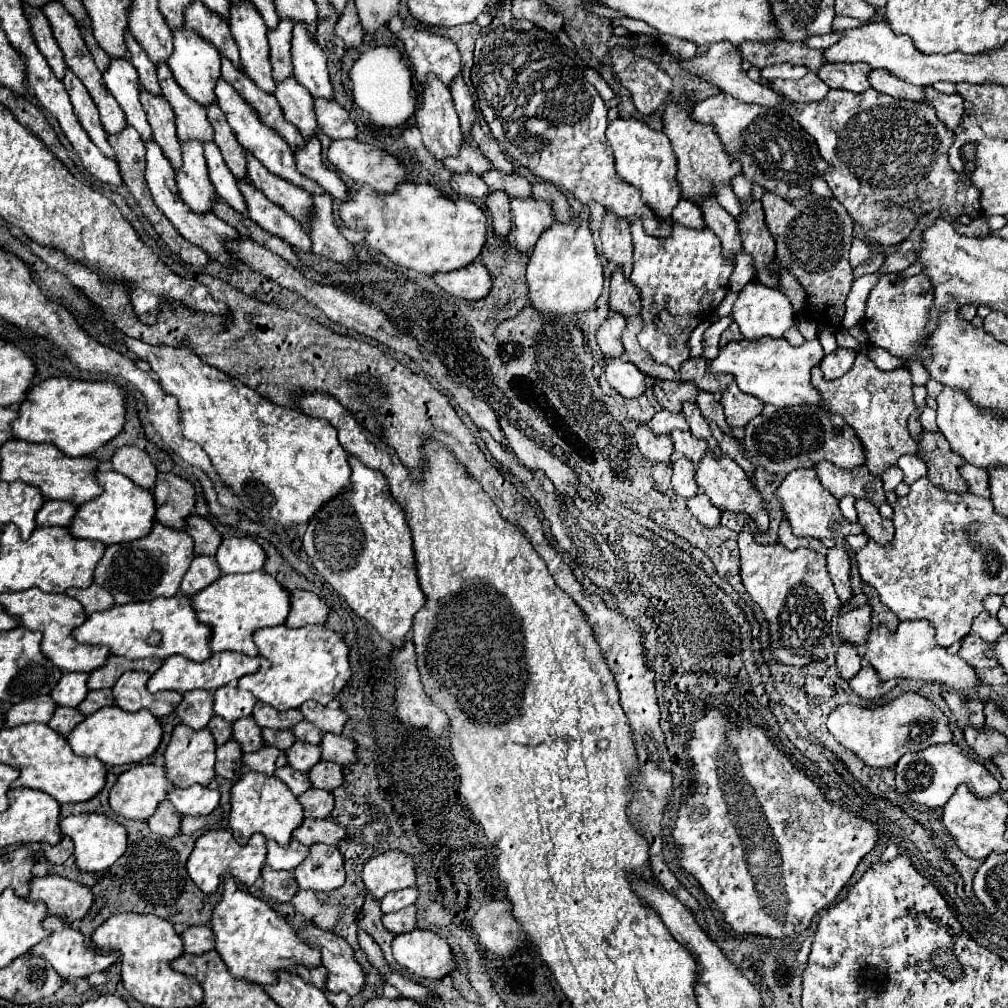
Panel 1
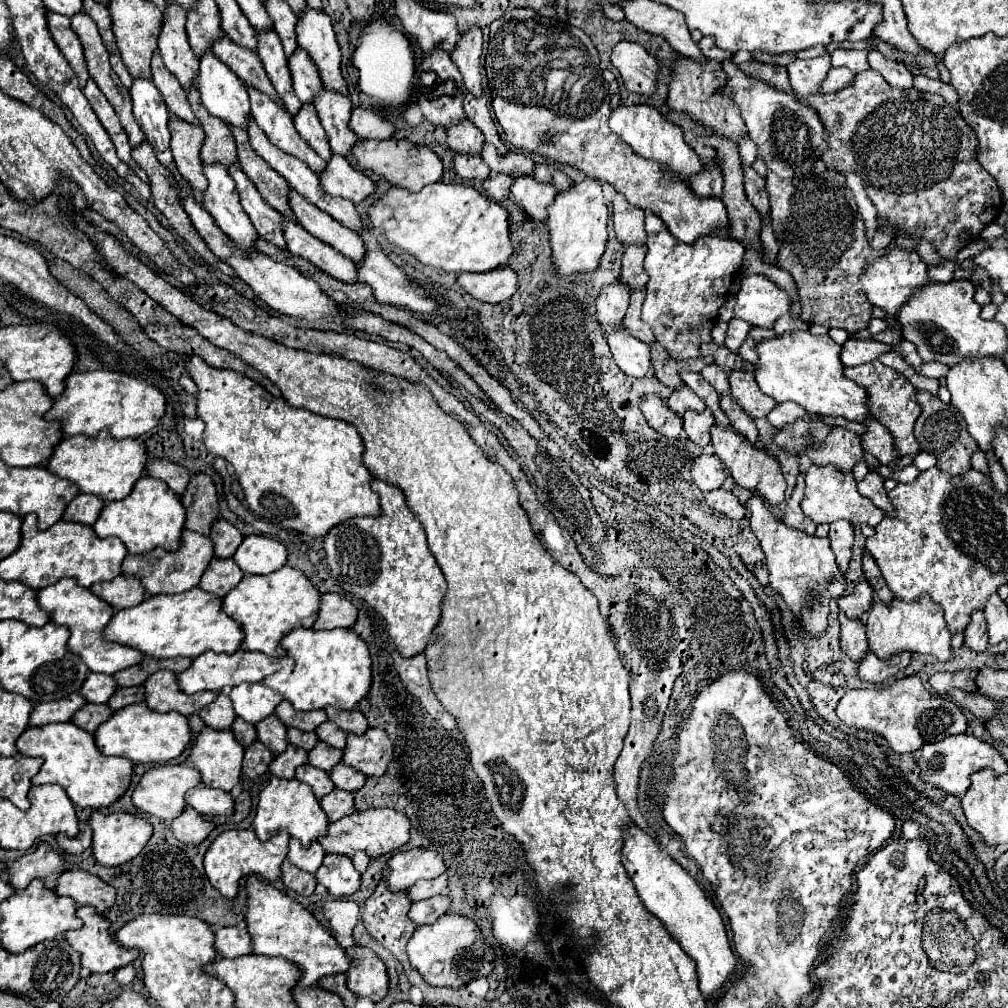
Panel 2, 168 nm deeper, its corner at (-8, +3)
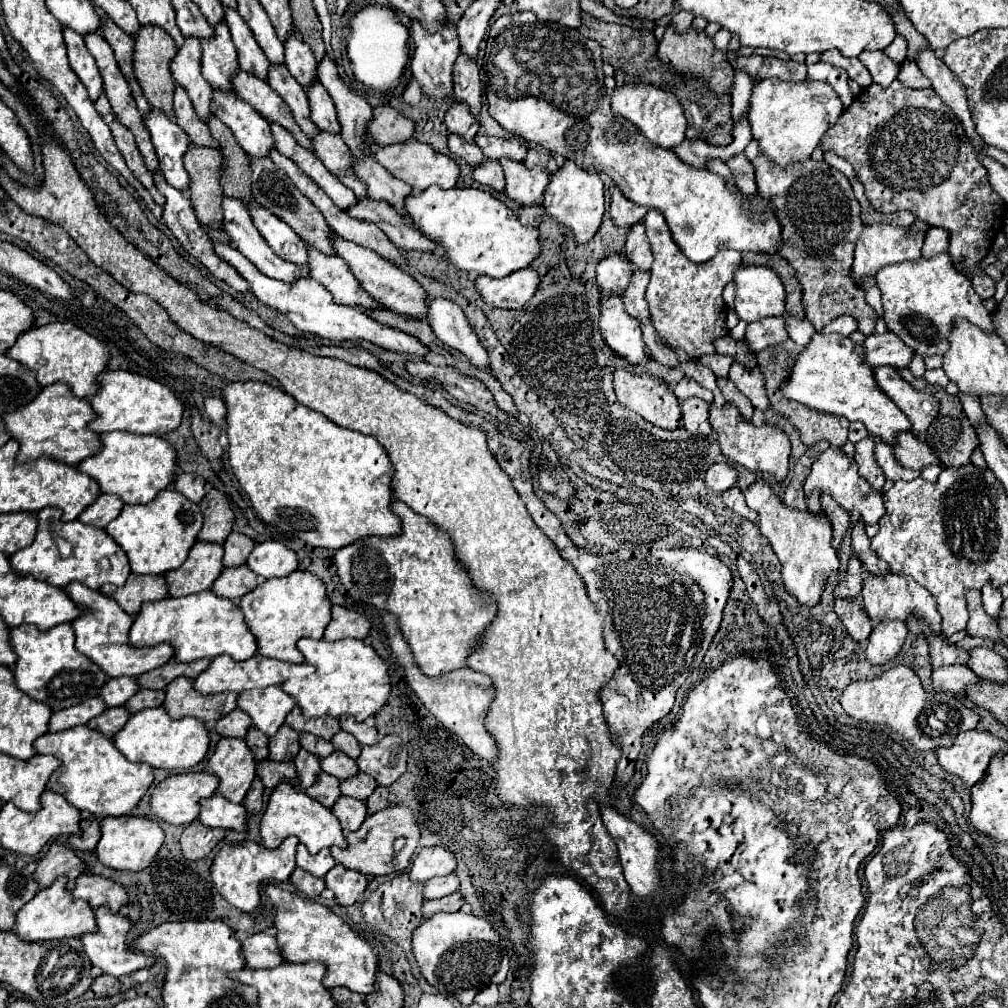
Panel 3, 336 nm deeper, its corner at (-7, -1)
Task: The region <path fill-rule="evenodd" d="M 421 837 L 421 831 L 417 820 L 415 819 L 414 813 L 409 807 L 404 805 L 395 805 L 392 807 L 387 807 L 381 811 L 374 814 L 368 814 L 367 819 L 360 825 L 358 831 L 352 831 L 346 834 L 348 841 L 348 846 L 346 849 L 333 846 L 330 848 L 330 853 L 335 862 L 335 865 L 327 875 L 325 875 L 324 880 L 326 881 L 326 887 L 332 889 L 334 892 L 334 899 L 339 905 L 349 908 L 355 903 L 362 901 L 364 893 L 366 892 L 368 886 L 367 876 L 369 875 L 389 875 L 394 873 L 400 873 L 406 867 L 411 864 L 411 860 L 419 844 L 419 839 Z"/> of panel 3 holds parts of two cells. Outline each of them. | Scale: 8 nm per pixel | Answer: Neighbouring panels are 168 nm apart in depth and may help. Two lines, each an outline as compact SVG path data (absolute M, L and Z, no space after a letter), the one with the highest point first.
M395 805L374 814L368 814L358 831L346 834L346 849L333 846L330 853L337 864L365 875L389 875L400 873L411 864L419 844L421 831L414 813L409 807Z
M338 864L331 869L324 880L326 887L334 892L334 899L339 905L349 908L362 901L368 886L367 875L345 868Z

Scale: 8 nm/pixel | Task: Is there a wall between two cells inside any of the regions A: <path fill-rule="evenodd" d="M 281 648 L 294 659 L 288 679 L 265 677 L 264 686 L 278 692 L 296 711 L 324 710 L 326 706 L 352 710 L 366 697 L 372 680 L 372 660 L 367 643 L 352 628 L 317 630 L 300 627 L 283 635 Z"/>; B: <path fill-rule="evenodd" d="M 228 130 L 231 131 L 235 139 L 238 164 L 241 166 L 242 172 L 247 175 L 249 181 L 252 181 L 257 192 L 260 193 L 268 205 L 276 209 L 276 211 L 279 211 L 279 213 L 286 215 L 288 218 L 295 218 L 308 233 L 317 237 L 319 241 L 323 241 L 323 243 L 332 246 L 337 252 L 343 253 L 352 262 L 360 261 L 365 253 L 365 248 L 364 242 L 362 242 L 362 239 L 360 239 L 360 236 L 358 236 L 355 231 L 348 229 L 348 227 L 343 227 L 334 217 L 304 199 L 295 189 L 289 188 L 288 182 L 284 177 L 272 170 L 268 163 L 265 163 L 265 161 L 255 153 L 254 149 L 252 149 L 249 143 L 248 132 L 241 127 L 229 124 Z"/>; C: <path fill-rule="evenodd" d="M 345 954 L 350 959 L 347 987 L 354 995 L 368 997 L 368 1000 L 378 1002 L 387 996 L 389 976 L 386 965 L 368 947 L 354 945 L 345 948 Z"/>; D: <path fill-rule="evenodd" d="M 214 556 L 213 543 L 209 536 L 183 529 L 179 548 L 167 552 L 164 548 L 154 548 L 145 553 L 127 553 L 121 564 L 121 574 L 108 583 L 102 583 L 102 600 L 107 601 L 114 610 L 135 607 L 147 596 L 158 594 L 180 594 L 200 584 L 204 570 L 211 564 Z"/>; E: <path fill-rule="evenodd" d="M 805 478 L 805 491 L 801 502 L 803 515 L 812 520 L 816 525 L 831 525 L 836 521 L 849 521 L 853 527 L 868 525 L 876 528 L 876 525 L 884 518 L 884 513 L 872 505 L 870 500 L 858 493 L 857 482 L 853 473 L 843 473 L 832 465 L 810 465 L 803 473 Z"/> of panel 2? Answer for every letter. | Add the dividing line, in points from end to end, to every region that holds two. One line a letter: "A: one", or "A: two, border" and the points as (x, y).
A: one
B: two, border (289, 188), (287, 192), (288, 205), (295, 217)
C: one
D: two, border (120, 574), (134, 576), (139, 581), (146, 596)
E: one

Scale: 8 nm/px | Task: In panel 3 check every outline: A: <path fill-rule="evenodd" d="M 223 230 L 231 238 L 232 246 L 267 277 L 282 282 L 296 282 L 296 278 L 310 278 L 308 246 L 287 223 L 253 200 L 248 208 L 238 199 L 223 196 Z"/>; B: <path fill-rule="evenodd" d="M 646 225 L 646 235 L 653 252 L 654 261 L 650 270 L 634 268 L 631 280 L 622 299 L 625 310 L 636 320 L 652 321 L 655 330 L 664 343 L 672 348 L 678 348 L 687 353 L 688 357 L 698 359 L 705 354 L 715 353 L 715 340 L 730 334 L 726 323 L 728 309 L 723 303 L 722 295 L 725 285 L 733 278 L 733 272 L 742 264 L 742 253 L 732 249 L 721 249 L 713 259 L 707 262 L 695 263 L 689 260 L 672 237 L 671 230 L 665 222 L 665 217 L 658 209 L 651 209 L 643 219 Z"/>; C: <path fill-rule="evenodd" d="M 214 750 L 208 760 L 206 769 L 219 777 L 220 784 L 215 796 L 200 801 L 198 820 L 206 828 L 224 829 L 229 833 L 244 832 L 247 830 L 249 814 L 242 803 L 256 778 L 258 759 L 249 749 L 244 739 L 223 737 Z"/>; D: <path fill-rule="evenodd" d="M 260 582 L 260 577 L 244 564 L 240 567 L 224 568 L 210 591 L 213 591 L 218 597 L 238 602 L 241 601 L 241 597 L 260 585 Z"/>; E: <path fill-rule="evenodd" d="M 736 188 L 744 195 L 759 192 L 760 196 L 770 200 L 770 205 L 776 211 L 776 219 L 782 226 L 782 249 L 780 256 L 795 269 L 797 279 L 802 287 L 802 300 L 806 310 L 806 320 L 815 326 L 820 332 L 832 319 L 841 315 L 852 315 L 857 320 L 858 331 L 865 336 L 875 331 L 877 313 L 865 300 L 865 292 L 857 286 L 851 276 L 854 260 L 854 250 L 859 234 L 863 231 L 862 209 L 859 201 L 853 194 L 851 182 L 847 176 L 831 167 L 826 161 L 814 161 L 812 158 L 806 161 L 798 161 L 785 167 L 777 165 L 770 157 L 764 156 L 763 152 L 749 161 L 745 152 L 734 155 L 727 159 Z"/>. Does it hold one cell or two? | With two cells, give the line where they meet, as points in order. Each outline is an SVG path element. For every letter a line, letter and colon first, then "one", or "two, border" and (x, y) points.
A: two, border (248, 208), (248, 213), (254, 227), (278, 256), (296, 264), (307, 264)
B: two, border (650, 270), (650, 277), (644, 295), (649, 318)
C: two, border (216, 794), (229, 800), (241, 804)
D: one
E: two, border (752, 161), (754, 176), (757, 191)

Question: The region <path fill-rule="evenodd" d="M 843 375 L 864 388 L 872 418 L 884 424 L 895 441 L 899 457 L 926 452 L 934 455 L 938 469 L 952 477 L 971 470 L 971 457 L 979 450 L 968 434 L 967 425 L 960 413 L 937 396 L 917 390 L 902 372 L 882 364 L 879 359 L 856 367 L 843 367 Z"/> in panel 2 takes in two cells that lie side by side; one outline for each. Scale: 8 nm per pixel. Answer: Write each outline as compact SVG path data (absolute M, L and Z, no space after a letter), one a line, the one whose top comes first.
M876 358L875 361L856 367L843 367L843 375L864 388L867 396L865 404L868 406L868 411L873 419L884 424L889 430L895 441L895 451L899 457L916 455L921 452L913 432L921 407L917 401L917 388L905 374L895 371L892 367L887 367Z
M917 390L917 401L921 412L913 432L921 452L934 455L937 460L936 467L945 470L952 477L971 470L971 457L979 448L968 434L967 425L960 413L951 404L944 404L937 396L923 390Z

